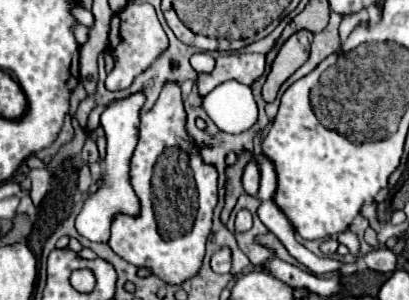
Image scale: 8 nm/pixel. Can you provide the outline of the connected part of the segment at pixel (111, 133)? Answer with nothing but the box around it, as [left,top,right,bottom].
[75,92,145,242]

